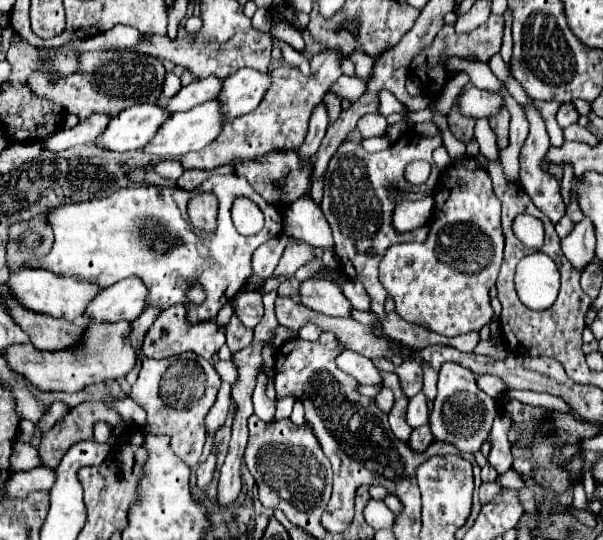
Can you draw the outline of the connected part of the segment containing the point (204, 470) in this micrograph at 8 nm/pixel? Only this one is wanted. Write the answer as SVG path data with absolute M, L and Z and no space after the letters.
M213 448L209 458L203 464L199 464L199 468L197 468L197 488L199 488L199 492L203 492L207 488L207 484L211 482L215 466L217 466L217 450Z

